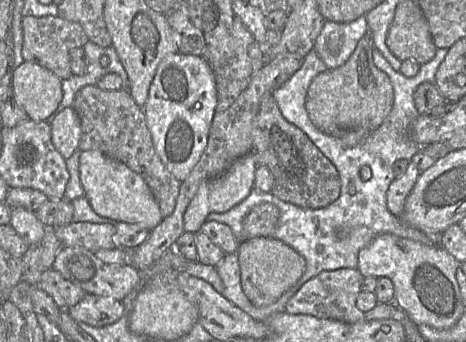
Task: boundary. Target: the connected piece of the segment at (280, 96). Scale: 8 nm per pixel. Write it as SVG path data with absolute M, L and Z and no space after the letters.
M373 47L373 62L389 76L394 90L394 101L384 122L370 133L362 143L353 147L345 146L337 135L326 134L319 130L308 116L305 99L309 85L319 73L328 69L314 49L310 50L305 56L301 67L283 85L273 91L272 95L283 117L301 129L336 167L341 182L340 195L326 207L309 209L280 200L260 189L252 188L249 195L230 210L223 213L210 213L206 217L207 221L225 223L240 242L243 219L256 205L265 202L271 203L279 210L279 220L271 237L292 247L306 261L306 269L294 286L284 292L275 303L255 307L242 290L238 252L225 254L224 258L214 267L224 284L222 295L226 299L254 320L265 322L273 314L285 311L284 306L286 306L287 301L306 281L320 272L356 268L360 250L379 235L394 234L423 244L439 244L439 241L433 236L426 235L421 230L407 224L401 217L392 214L387 208L386 193L389 185L395 179L393 164L399 159L411 160L420 150L420 145L411 136L413 123L419 115L414 103L414 92L423 82L434 83L438 67L445 59L447 52L447 48L437 48L434 58L422 64L414 77L406 77L395 71L381 52Z

